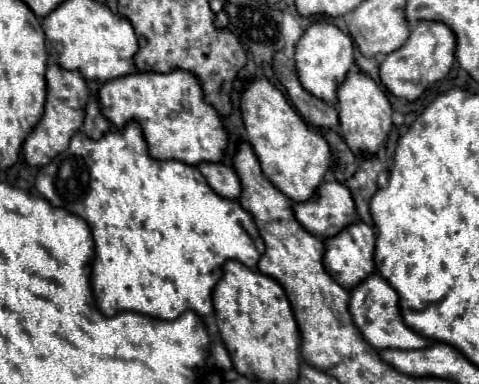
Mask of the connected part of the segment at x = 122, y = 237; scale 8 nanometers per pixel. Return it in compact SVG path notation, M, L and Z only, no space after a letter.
M128 121L122 129L110 127L100 139L90 139L78 131L70 147L40 167L40 173L36 177L36 189L44 199L54 207L64 207L80 215L92 231L96 255L90 283L98 309L108 317L126 309L156 319L174 319L188 309L208 317L212 315L212 287L220 279L220 267L228 259L236 259L256 269L264 253L264 241L252 215L238 201L218 197L196 167L174 159L152 159L136 121Z

